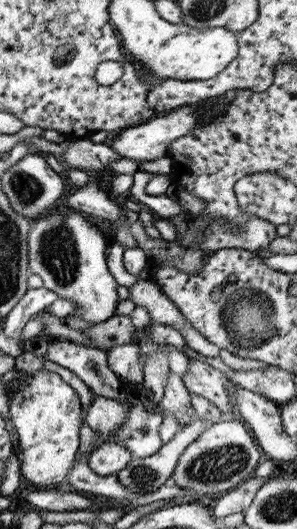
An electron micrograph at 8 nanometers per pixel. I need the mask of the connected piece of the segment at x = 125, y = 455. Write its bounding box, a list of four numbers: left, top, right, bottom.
[87,443,132,476]

